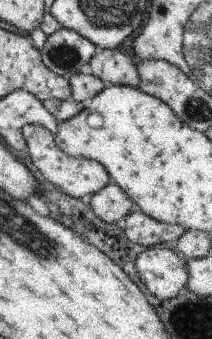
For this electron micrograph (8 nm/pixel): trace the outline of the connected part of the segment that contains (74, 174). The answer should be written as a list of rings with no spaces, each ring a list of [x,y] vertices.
[[[27,124],[23,126],[22,134],[31,161],[46,179],[56,185],[57,188],[71,193],[71,197],[87,197],[88,199],[106,185],[113,183],[105,167],[98,161],[87,158],[74,158],[61,151],[56,144],[54,133],[51,133],[46,127],[39,124]]]

